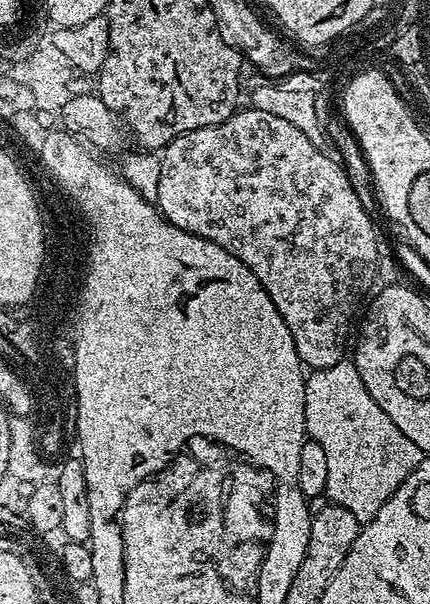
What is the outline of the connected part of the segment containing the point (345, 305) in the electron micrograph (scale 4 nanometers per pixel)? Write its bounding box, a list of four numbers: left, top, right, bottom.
[156,106,378,369]

